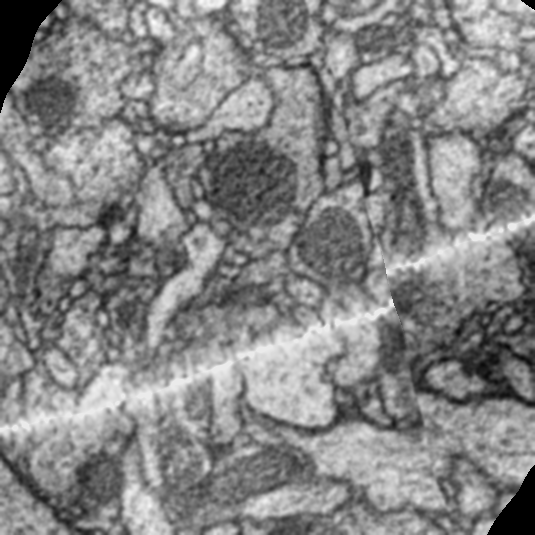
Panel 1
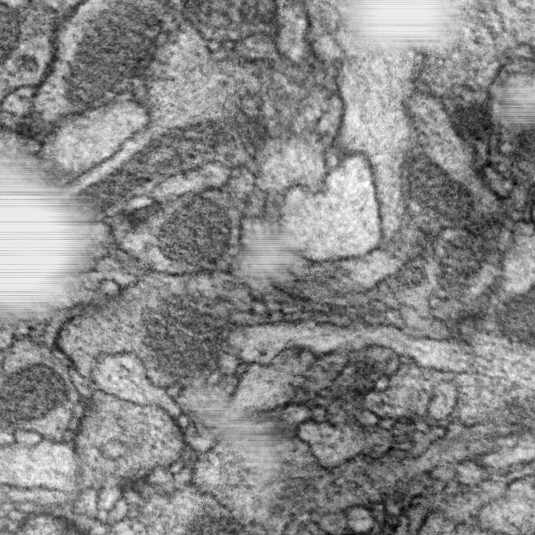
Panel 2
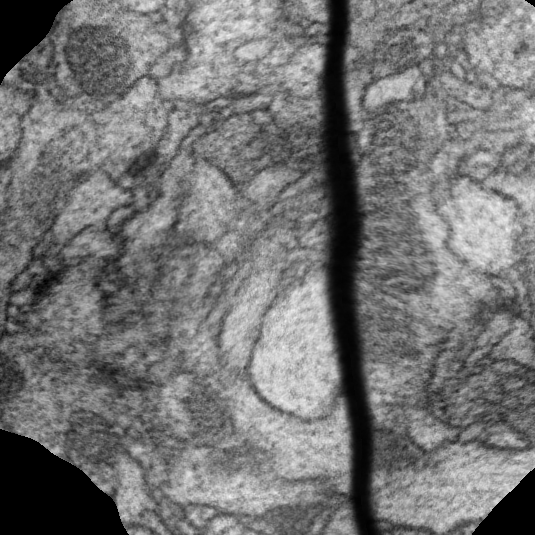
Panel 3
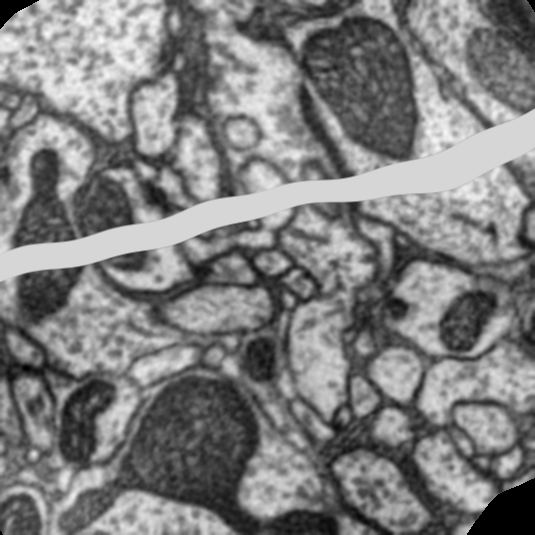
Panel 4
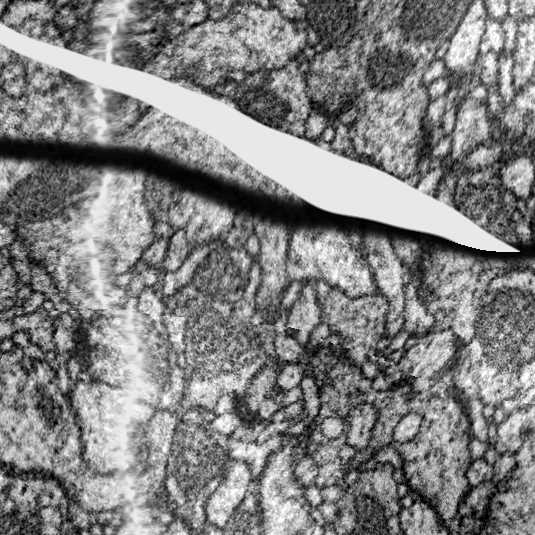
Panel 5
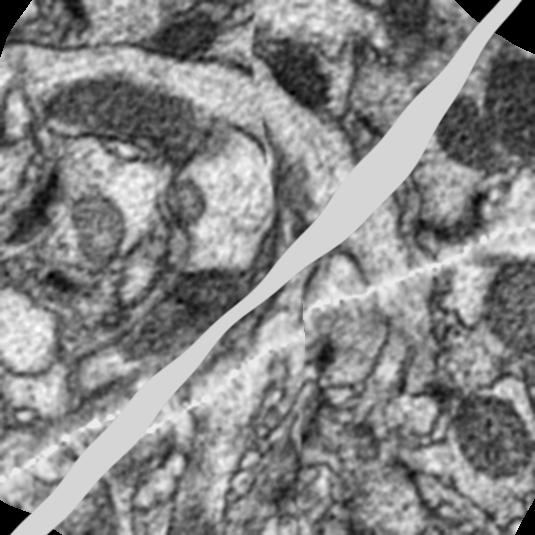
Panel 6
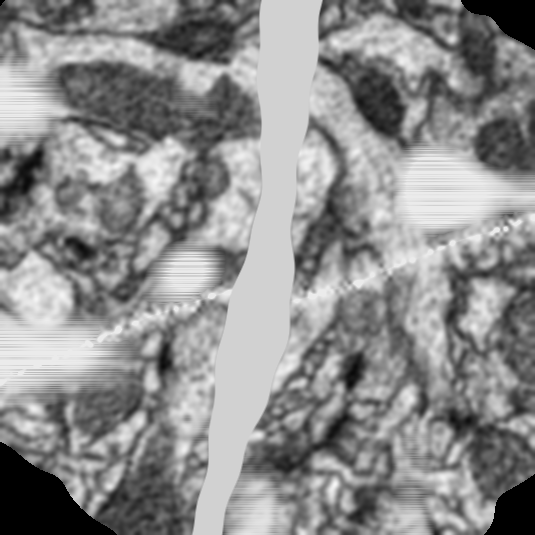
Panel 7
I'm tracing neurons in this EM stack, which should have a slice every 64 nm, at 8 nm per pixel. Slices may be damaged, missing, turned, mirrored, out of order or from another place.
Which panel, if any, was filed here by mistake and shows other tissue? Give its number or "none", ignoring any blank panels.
4

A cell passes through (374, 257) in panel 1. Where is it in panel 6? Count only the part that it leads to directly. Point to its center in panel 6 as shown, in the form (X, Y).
(139, 272)

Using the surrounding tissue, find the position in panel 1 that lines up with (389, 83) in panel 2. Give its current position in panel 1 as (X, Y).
(371, 476)

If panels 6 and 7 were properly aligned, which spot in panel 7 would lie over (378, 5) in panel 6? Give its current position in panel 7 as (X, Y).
(454, 47)

